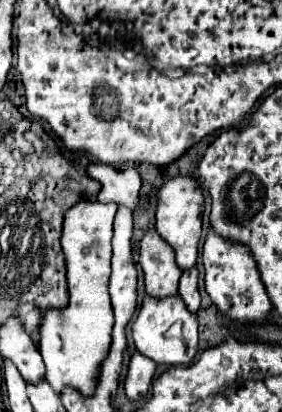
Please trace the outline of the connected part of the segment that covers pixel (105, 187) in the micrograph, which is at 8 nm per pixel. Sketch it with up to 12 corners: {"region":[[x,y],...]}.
{"region":[[89,163],[99,201],[137,207],[141,177],[133,167]]}

